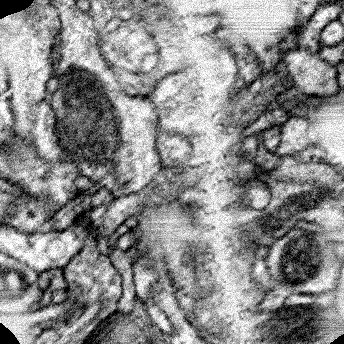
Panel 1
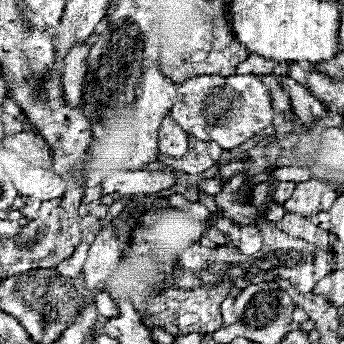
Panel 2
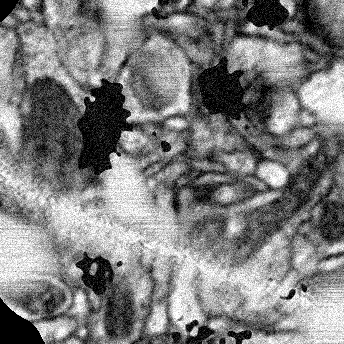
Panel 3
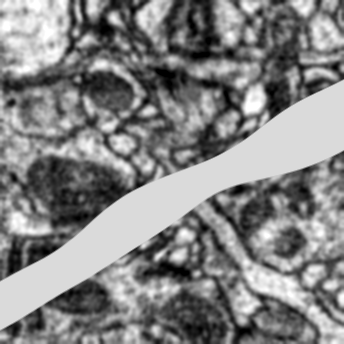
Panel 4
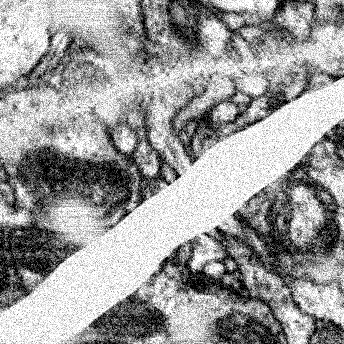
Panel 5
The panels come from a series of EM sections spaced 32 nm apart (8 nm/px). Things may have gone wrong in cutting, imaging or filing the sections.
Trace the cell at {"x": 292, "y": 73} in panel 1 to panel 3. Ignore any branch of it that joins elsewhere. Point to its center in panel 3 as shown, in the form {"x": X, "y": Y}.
{"x": 250, "y": 58}

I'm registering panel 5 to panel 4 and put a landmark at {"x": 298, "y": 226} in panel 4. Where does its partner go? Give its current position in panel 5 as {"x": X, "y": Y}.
{"x": 327, "y": 219}

